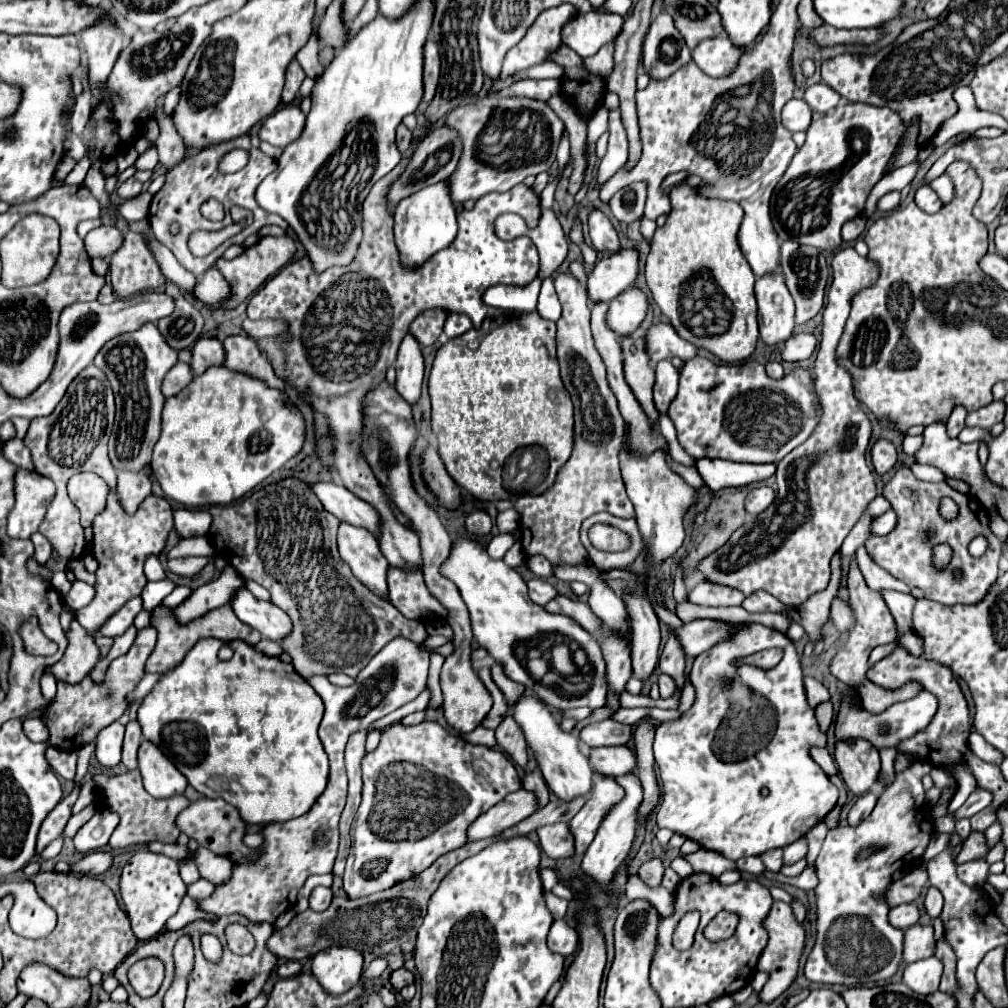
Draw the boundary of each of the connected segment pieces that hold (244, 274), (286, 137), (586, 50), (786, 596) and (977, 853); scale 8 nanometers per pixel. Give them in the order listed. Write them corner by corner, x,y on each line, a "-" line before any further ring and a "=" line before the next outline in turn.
262,237
258,243
254,243
252,247
244,249
244,253
232,261
226,259
218,259
216,261
216,269
224,275
224,279
230,283
230,291
232,295
226,297
226,301
222,303
222,309
234,309
238,307
248,295
252,295
268,277
272,277
274,273
278,273
288,261
290,257
296,253
296,245
290,237
=
284,105
264,121
258,137
274,147
286,147
302,135
304,121
306,115
298,105
=
576,13
562,29
562,43
574,49
580,57
596,55
602,45
612,41
620,31
622,17
604,17
602,13
=
842,249
842,251
838,251
838,253
834,255
834,259
832,259
832,275
834,275
834,279
832,279
832,285
830,285
830,291
828,291
828,303
826,303
826,307
824,307
824,331
822,331
822,341
820,341
820,349
818,349
816,363
814,363
814,387
816,387
816,395
818,395
820,407
822,407
820,423
816,425
814,433
812,433
802,445
798,445
794,451
790,451
790,453
776,465
776,467
778,467
778,469
776,469
778,495
776,495
774,503
772,503
766,511
762,511
754,521
748,521
748,523
744,523
740,529
736,529
736,531
732,533
732,537
730,537
720,549
716,549
716,551
710,553
708,557
704,557
704,559
698,563
698,567
696,567
700,573
704,573
704,579
710,581
710,583
726,585
726,587
738,589
738,591
742,591
744,595
752,595
754,591
762,589
762,591
768,591
770,595
774,595
778,601
782,601
782,603
788,605
788,607
798,607
798,605
802,605
810,595
814,595
814,593
818,593
818,591
822,591
822,589
828,587
828,581
830,581
830,559
832,559
832,555
840,549
840,545
842,545
842,541
846,539
846,535
850,533
850,529
856,525
856,521
860,519
860,515
866,511
866,507
870,505
870,501
876,497
876,481
874,481
874,475
872,475
870,467
866,465
866,449
868,449
868,443
870,443
870,437
872,437
872,425
870,425
868,415
862,411
860,401
858,401
856,395
854,395
854,379
852,379
852,375
850,375
850,373
838,363
838,359
836,359
836,347
838,347
838,341
840,341
844,323
846,323
848,313
850,313
850,299
852,299
860,289
864,289
866,285
872,285
872,283
876,281
878,269
876,269
876,265
870,263
866,257
860,257
854,249
=
972,831
970,837
964,841
960,855
958,855
958,859
954,860
954,863
959,865
965,863
965,861
984,859
984,857
988,855
988,851
990,851
990,847
988,847
988,843
986,843
984,833
976,833
976,831

